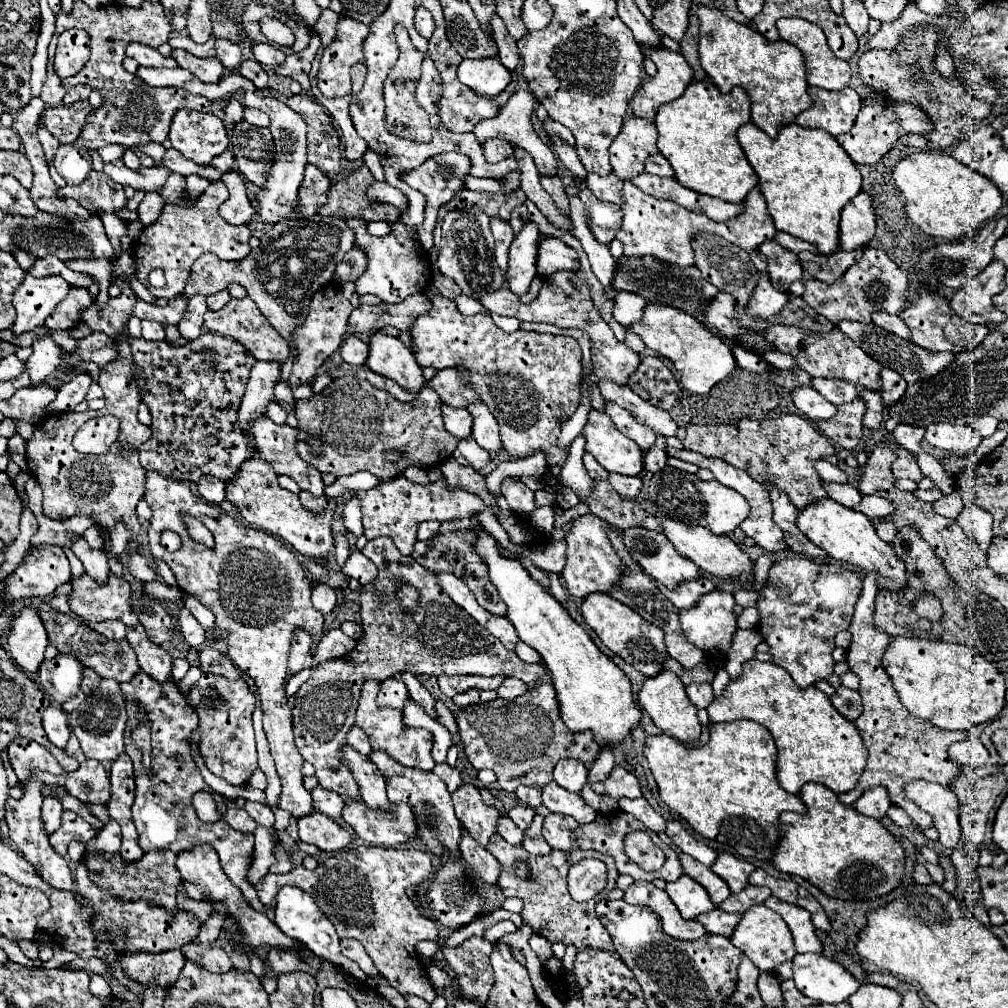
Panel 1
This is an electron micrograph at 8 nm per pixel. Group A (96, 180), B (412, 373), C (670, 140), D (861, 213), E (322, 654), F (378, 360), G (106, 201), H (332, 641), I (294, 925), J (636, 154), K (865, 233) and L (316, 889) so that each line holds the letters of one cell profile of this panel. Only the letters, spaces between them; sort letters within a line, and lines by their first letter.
A G
B F
C
D K
E H
I
J
L

